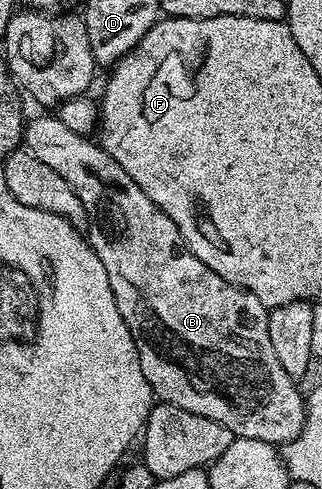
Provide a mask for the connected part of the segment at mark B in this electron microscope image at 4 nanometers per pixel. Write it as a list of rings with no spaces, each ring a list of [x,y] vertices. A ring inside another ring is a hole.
[[[56,114],[41,115],[45,116],[37,116],[33,121],[30,119],[24,125],[24,147],[28,148],[31,154],[35,154],[35,158],[40,158],[45,165],[51,166],[51,170],[55,170],[71,186],[71,190],[75,190],[79,202],[83,202],[85,220],[87,225],[89,224],[89,232],[87,231],[89,247],[95,250],[95,254],[99,254],[99,262],[103,262],[103,270],[107,270],[115,306],[137,347],[141,379],[149,383],[154,397],[171,406],[179,406],[179,410],[191,410],[191,414],[203,414],[203,418],[211,418],[211,422],[219,422],[219,426],[227,426],[227,430],[231,430],[235,438],[242,440],[255,438],[259,442],[267,442],[274,446],[284,446],[296,438],[305,425],[306,397],[303,392],[301,396],[300,390],[297,389],[300,388],[298,381],[290,378],[287,370],[279,366],[279,358],[275,358],[275,350],[271,346],[271,334],[267,330],[270,309],[266,308],[263,302],[259,302],[259,298],[255,298],[255,294],[251,294],[246,288],[235,286],[219,278],[215,270],[205,268],[203,262],[199,262],[199,258],[195,258],[195,254],[191,254],[191,250],[185,245],[185,239],[179,234],[175,222],[171,222],[171,218],[167,218],[167,214],[163,214],[163,210],[155,202],[151,202],[151,198],[147,198],[143,190],[139,190],[135,178],[131,178],[131,174],[127,174],[127,170],[123,170],[123,166],[119,166],[119,162],[115,162],[115,158],[111,158],[111,154],[107,154],[98,141],[96,144],[96,139],[75,134],[75,130],[67,130],[67,126],[63,126],[63,122]]]

